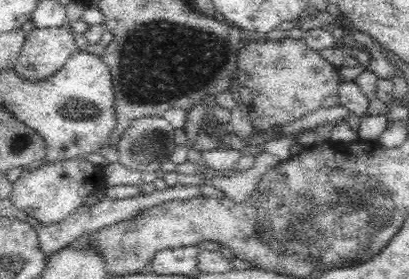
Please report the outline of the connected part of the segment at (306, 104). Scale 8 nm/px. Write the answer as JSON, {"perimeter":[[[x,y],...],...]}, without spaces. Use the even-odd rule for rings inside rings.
{"perimeter":[[[303,37],[251,42],[243,46],[240,54],[237,54],[237,68],[237,82],[246,85],[253,93],[253,104],[249,107],[250,117],[258,131],[295,122],[319,108],[340,105],[338,89],[343,78],[339,68],[325,60],[318,51],[311,50]]]}

